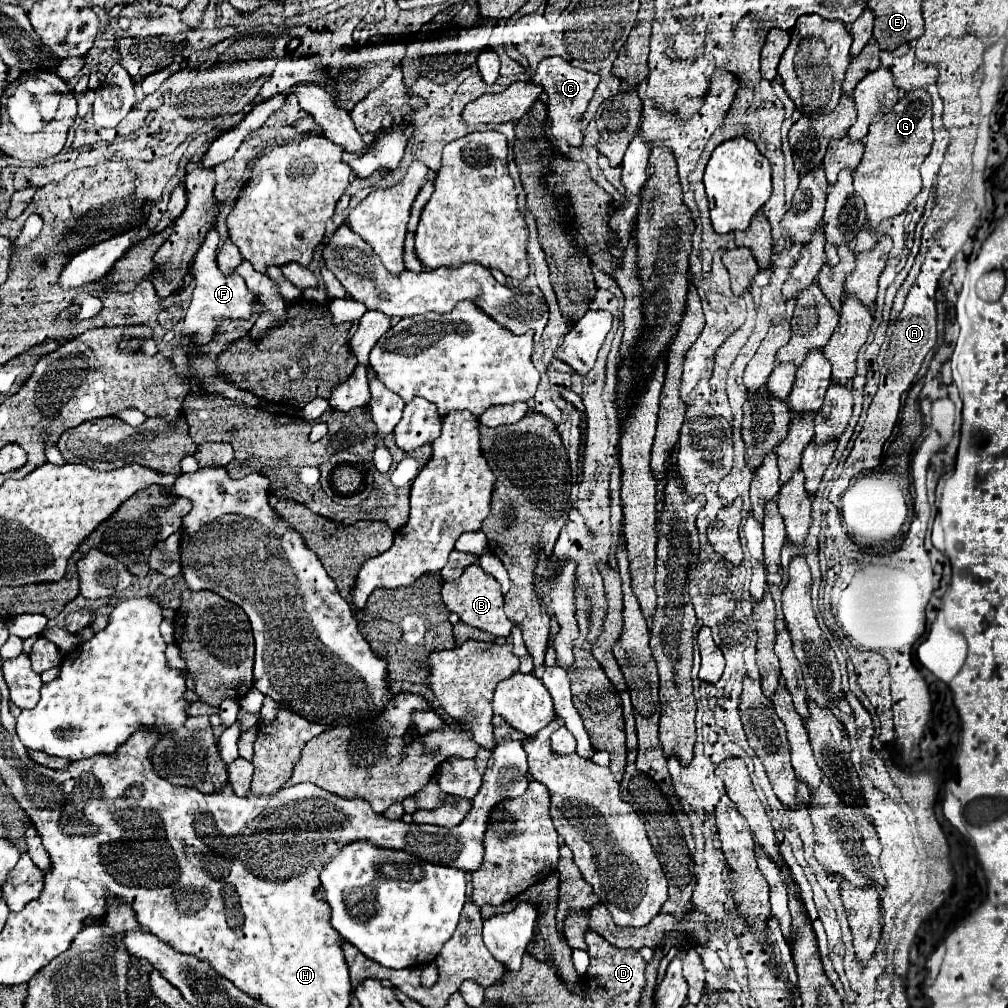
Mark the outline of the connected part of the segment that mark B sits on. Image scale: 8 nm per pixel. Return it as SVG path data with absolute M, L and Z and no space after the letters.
M472 564L464 570L464 574L458 580L444 582L440 594L442 594L442 600L448 606L448 610L456 612L462 622L466 622L478 630L490 632L494 636L510 636L510 630L514 624L504 614L504 608L502 608L504 596L500 592L500 584L492 576L484 574L484 570L480 566Z

